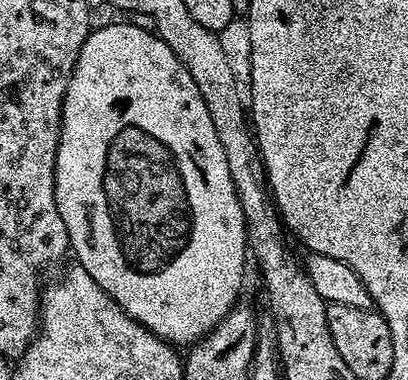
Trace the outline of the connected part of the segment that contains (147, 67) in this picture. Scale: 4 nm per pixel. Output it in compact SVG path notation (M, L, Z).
M109 22L106 26L99 27L98 30L97 27L90 29L87 40L77 57L75 68L71 72L71 80L67 84L65 99L61 105L61 143L57 145L57 163L55 164L55 204L59 208L59 216L63 216L63 224L67 228L72 257L77 257L74 258L76 265L85 269L93 277L95 284L99 284L99 288L103 288L103 292L107 292L107 296L111 296L115 300L115 304L119 304L119 308L123 308L123 312L127 312L127 316L131 316L138 324L145 326L152 334L162 338L164 342L177 348L188 348L194 342L200 342L205 335L211 333L223 320L223 316L227 316L227 312L238 305L237 293L240 292L241 281L245 278L245 258L247 262L245 217L243 216L243 208L239 204L239 196L235 192L235 184L231 180L231 168L227 168L227 156L223 152L223 144L219 144L215 124L211 124L211 115L207 113L207 104L203 104L203 96L199 96L199 88L195 88L195 80L191 80L191 72L187 72L187 68L183 68L179 56L175 56L175 52L171 52L171 48L167 48L161 35L152 29L149 30L144 30L143 27L136 26L133 22Z

